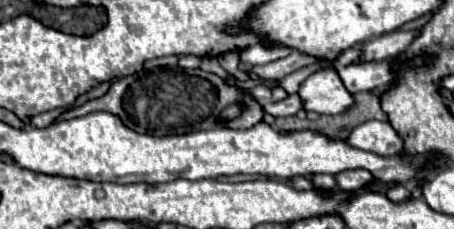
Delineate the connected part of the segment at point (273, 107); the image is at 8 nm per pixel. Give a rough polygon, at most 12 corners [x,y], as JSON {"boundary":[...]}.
{"boundary":[[297,94],[263,106],[267,114],[293,116],[303,106]]}

